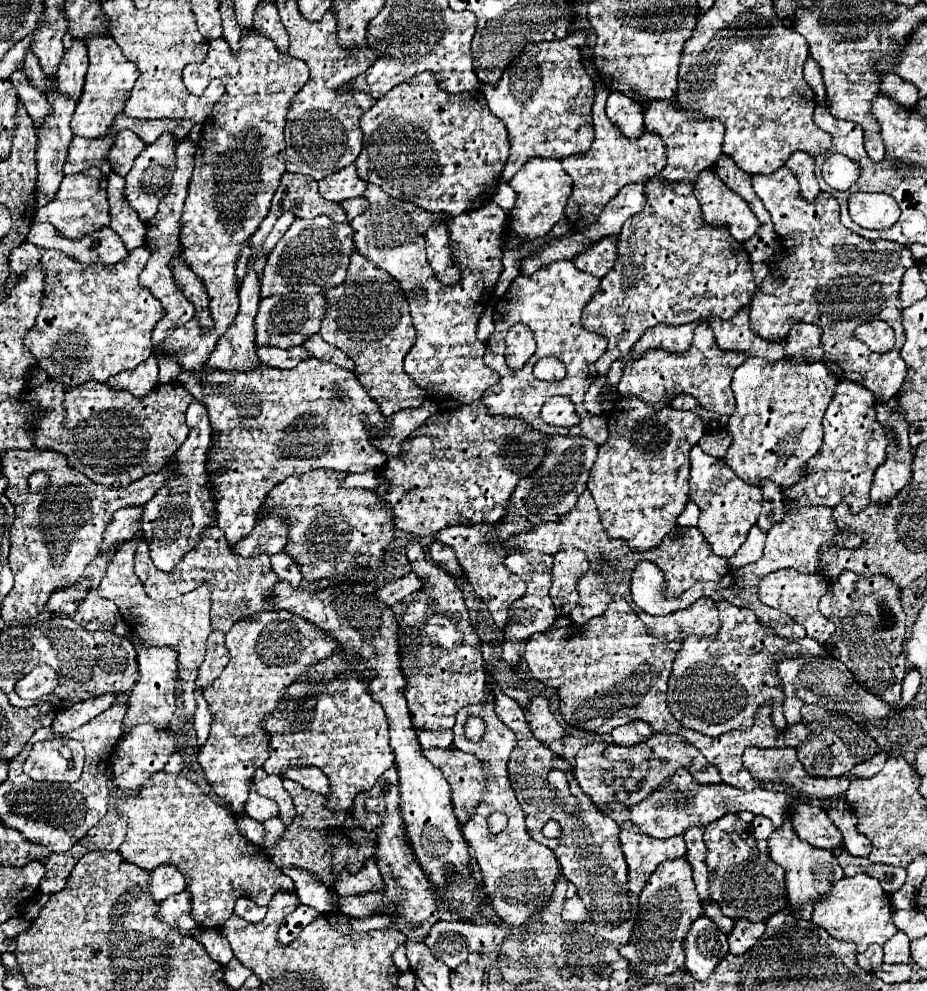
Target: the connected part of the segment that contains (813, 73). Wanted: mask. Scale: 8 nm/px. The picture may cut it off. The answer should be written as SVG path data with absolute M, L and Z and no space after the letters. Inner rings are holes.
M809 58L809 60L805 62L805 68L803 68L803 76L805 76L807 84L813 88L817 104L825 104L825 88L823 88L821 70L819 70L819 66L817 66L817 62L815 62L813 58Z

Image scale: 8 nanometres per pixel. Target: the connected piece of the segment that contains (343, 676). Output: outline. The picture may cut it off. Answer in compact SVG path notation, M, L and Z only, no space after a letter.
M335 652L325 658L325 662L319 662L305 678L299 678L287 694L293 702L269 718L273 750L263 766L267 774L281 774L287 766L313 764L329 774L333 794L327 798L353 802L355 794L369 790L377 778L393 766L395 758L389 746L385 712L365 690L361 676L345 662L343 652Z

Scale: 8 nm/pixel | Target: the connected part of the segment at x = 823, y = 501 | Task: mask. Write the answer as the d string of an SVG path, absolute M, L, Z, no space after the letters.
M839 380L835 396L823 416L825 440L817 458L809 462L805 478L793 484L783 492L785 500L793 502L793 506L831 506L835 508L841 502L851 506L851 512L861 512L869 502L869 490L873 482L873 470L885 462L885 446L887 436L883 426L875 416L875 394L871 394L865 386L857 382Z

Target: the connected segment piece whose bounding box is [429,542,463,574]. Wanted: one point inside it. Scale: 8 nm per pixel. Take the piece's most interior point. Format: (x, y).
(439, 552)

